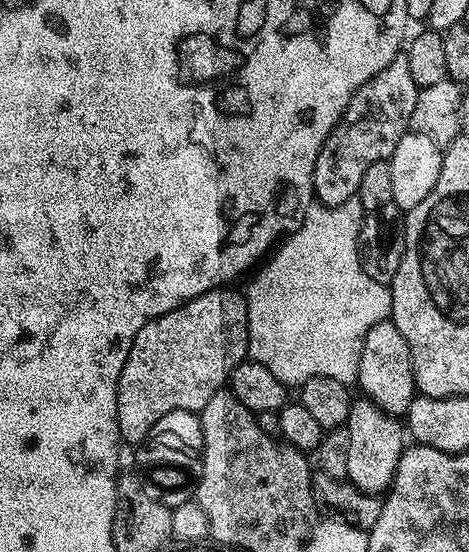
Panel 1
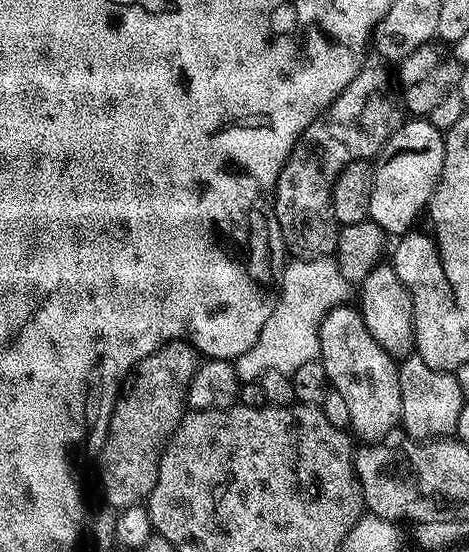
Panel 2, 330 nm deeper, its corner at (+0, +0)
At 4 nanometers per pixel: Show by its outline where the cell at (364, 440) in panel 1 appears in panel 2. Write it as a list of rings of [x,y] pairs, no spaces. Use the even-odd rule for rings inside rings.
[[[341,306],[331,308],[322,318],[320,327],[320,365],[328,371],[329,385],[348,404],[350,409],[350,428],[364,442],[384,442],[392,431],[397,431],[400,424],[400,373],[394,370],[392,357],[385,356],[382,349],[376,347],[374,338],[366,330],[366,322],[362,318],[359,307]]]

